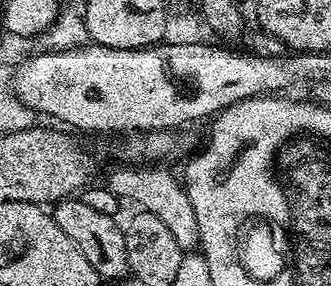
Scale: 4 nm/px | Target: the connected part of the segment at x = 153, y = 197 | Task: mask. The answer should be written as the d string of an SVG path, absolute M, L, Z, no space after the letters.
M124 164L121 170L116 170L106 179L109 190L113 190L116 197L130 201L140 210L149 210L178 240L180 247L186 252L192 252L200 245L200 233L198 232L198 216L194 216L194 208L188 199L188 193L184 191L181 179L176 178L160 164Z

